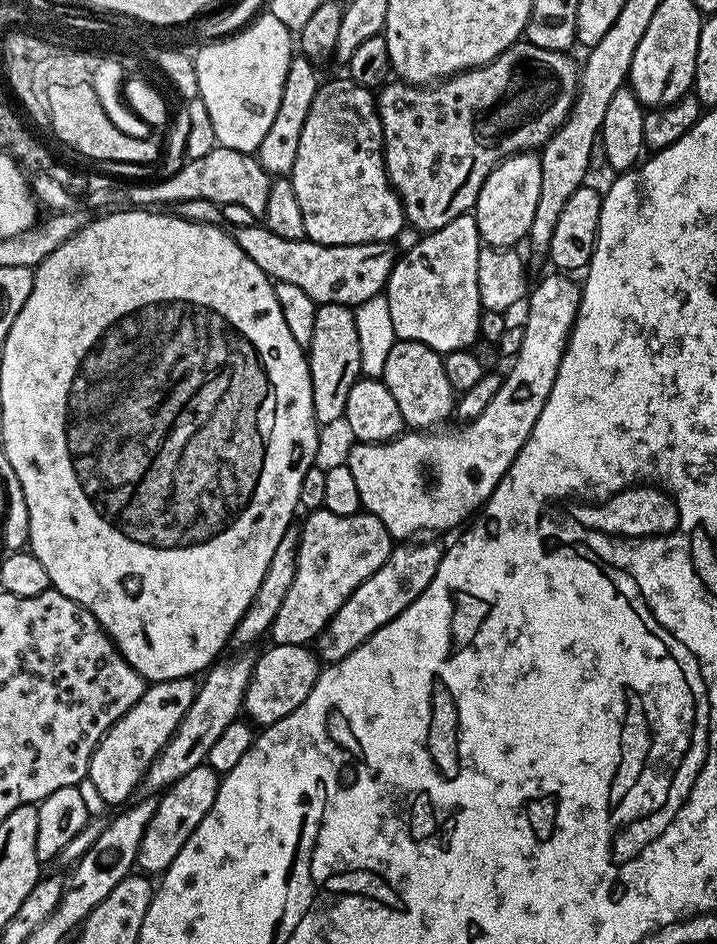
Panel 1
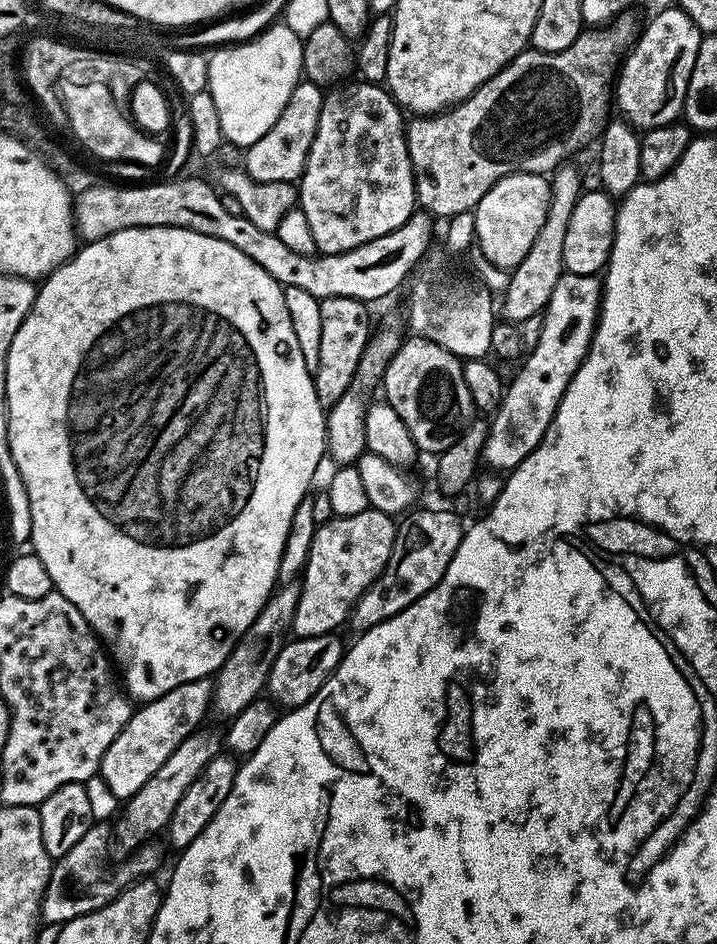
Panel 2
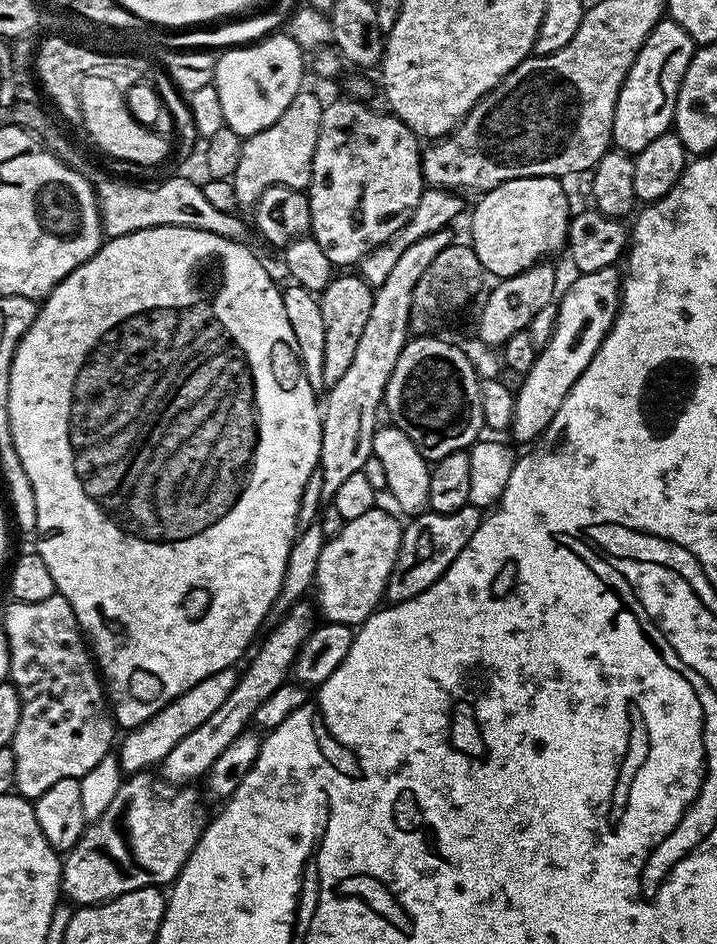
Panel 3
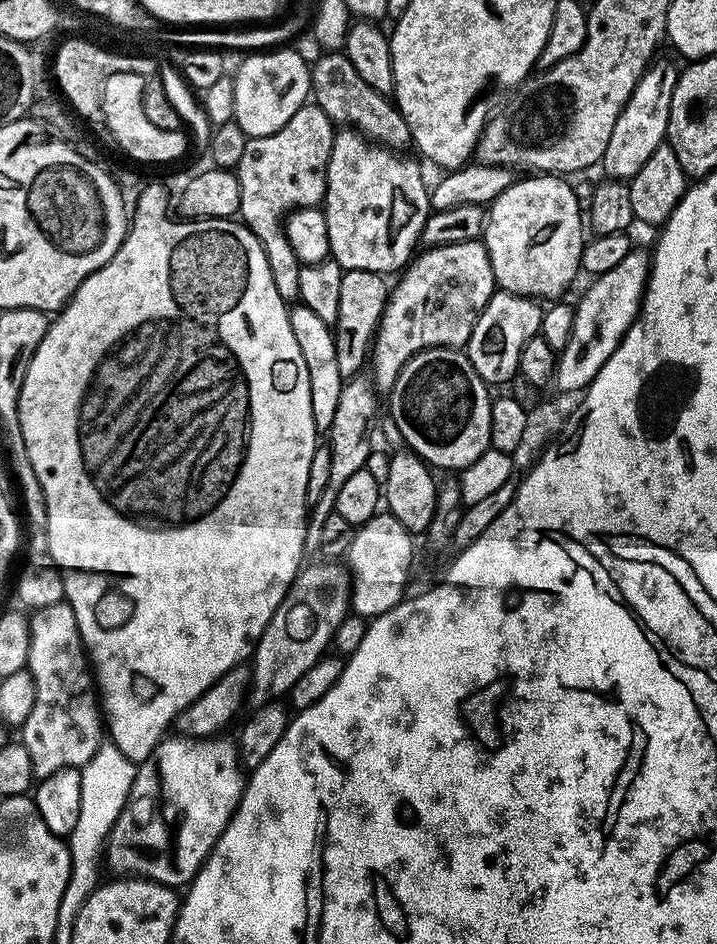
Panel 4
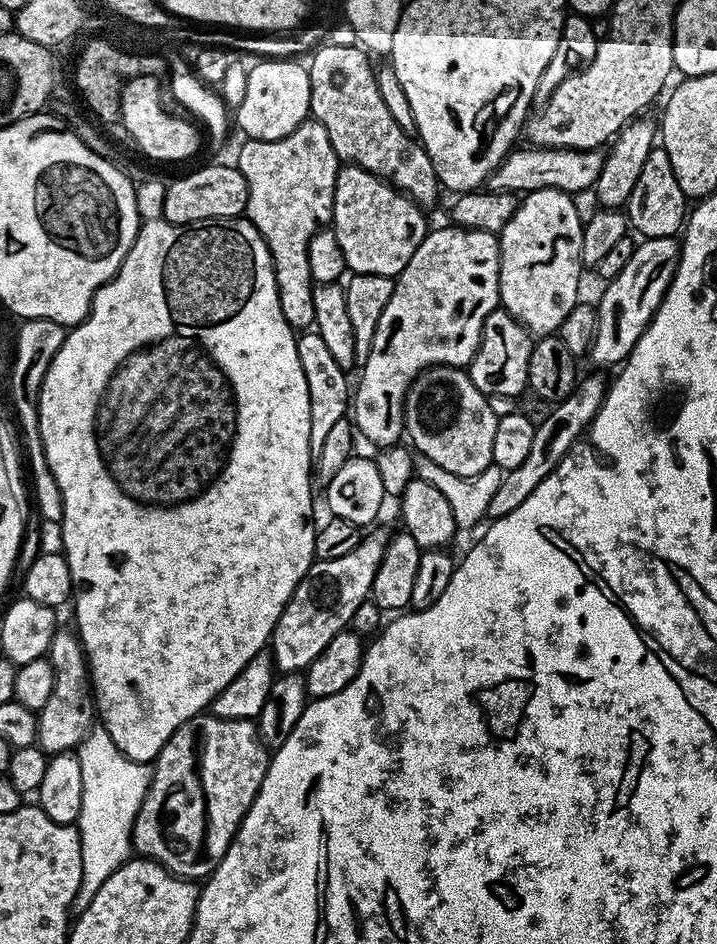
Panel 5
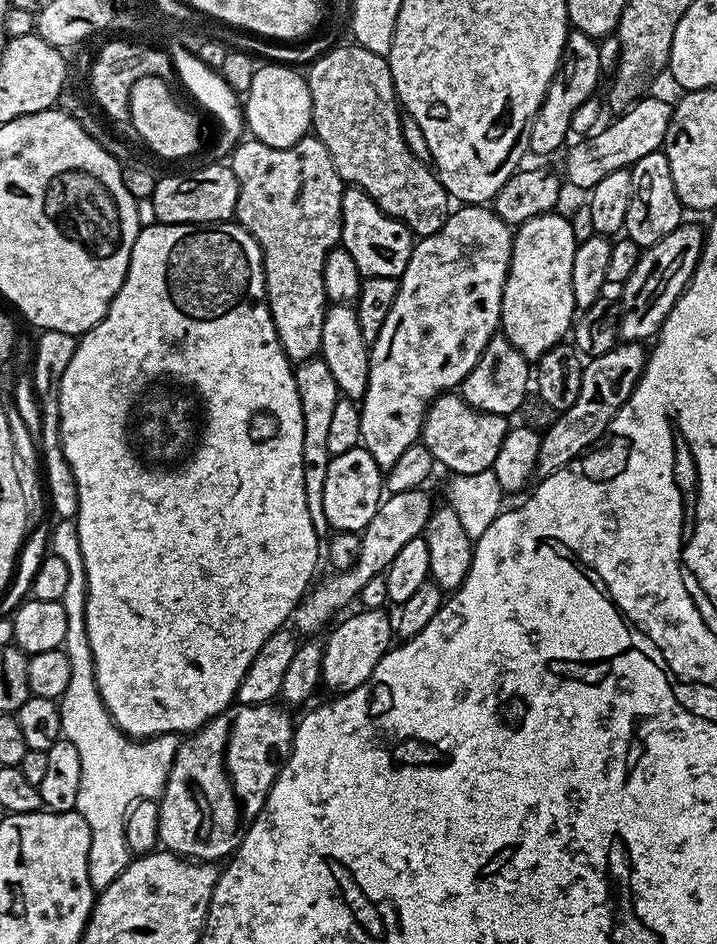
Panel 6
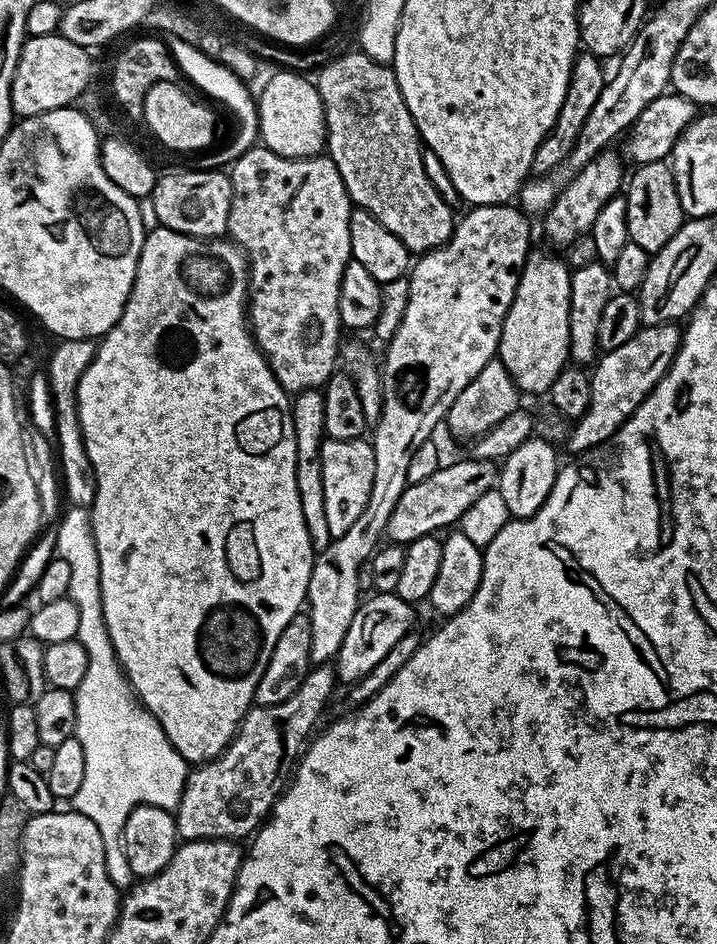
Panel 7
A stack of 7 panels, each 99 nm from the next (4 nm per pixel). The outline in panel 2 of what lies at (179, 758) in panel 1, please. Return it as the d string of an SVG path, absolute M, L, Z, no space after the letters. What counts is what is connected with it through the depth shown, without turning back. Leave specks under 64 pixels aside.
M296 580L283 583L269 596L258 617L250 624L250 628L227 656L226 662L215 673L210 709L214 716L216 714L222 717L222 720L229 720L263 693L267 687L269 670L287 641L300 596L300 583Z

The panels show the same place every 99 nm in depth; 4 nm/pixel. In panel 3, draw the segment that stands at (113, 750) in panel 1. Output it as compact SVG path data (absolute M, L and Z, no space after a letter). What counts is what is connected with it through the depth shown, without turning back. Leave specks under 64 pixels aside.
M230 667L226 670L218 670L218 674L210 674L210 678L202 678L202 682L198 682L198 686L194 686L190 690L186 690L186 694L174 698L174 702L170 702L165 708L158 710L158 714L154 714L154 718L131 729L125 735L128 737L125 740L123 737L118 744L118 759L121 769L128 774L155 769L166 758L166 754L170 754L170 750L174 750L174 746L178 746L178 742L182 742L182 738L186 738L186 734L190 734L190 730L198 730L198 726L202 726L202 722L206 722L206 718L210 718L210 714L214 714L214 710L218 710L218 706L222 706L222 702L226 702L226 698L230 698L234 686L241 677L241 673L236 671L235 667Z

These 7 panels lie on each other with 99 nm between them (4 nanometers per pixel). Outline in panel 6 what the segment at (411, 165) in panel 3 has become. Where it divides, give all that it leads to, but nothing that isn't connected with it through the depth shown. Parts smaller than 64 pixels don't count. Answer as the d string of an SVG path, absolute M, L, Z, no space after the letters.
M345 187L340 211L340 244L354 258L365 277L390 276L398 278L410 262L414 247L412 231L400 220L387 216L361 188Z

